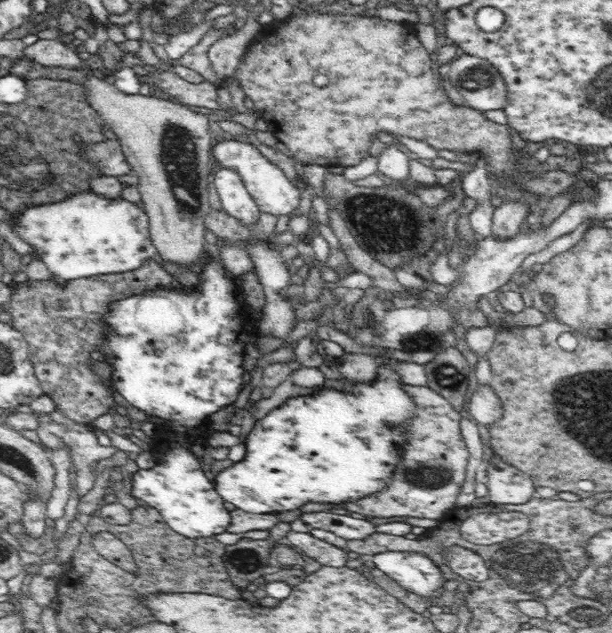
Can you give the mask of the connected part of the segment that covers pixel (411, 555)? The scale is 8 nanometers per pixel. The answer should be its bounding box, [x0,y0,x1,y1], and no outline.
[371,551,445,596]

